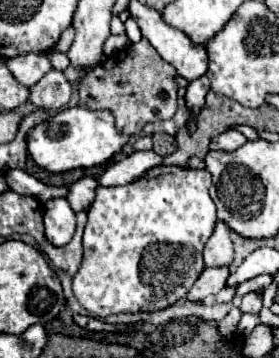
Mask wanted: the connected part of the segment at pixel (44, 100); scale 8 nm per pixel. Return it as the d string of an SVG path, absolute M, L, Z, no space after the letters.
M50 70L42 80L28 88L28 102L44 110L60 110L70 100L72 86L62 72Z

